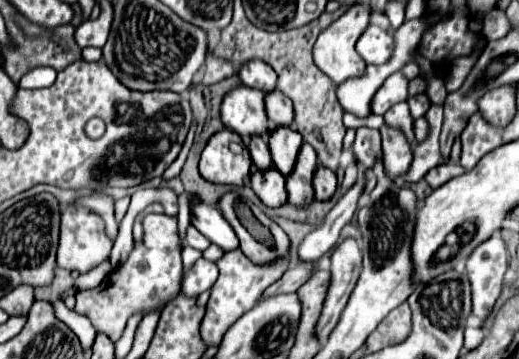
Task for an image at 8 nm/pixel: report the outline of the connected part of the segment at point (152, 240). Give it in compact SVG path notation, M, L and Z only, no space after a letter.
M145 215L143 239L135 241L127 261L113 269L99 287L77 291L75 311L91 319L99 333L105 333L111 341L123 335L127 319L137 313L149 313L169 303L181 289L181 247L177 235L177 219L169 215Z

